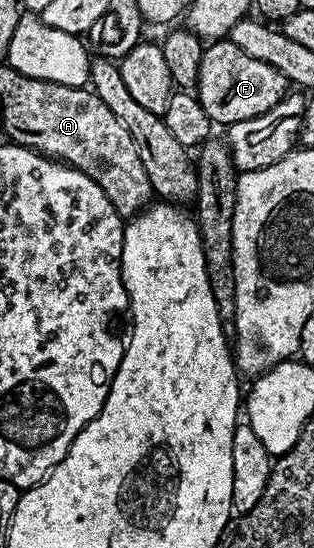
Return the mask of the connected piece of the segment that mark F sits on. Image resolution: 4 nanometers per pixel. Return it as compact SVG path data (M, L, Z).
M212 40L205 45L200 71L196 74L194 93L213 124L220 125L221 122L221 127L227 128L238 120L262 116L262 112L270 112L274 104L283 100L289 90L288 78L278 68L247 55L234 42Z

